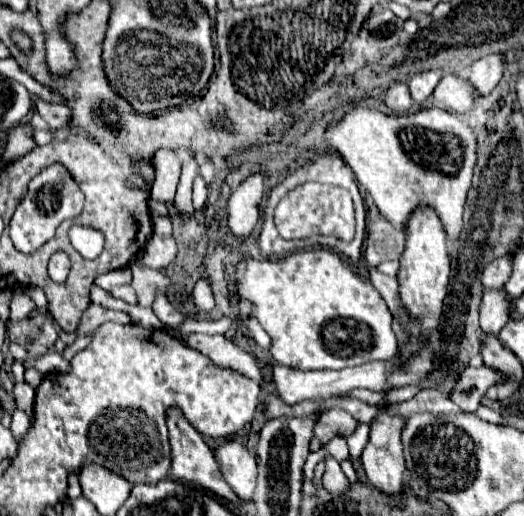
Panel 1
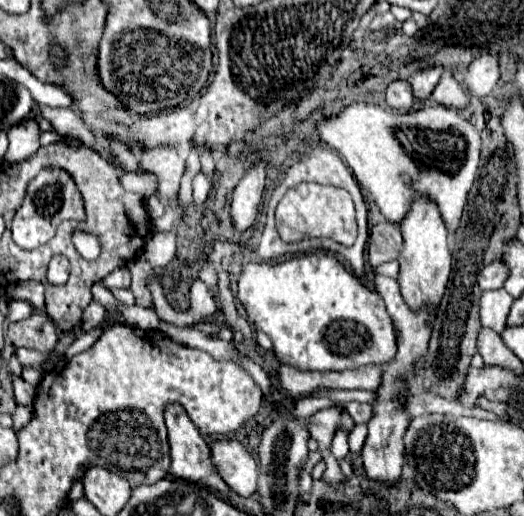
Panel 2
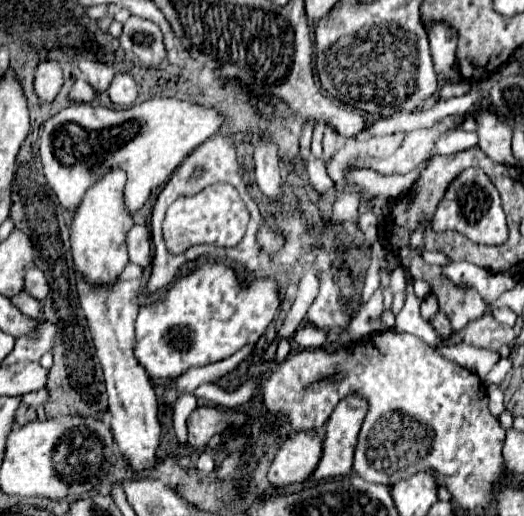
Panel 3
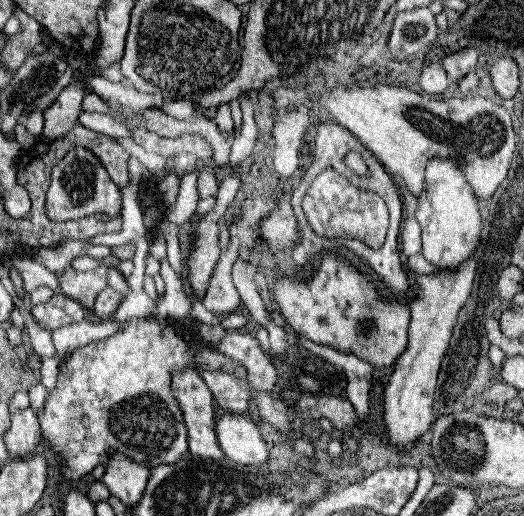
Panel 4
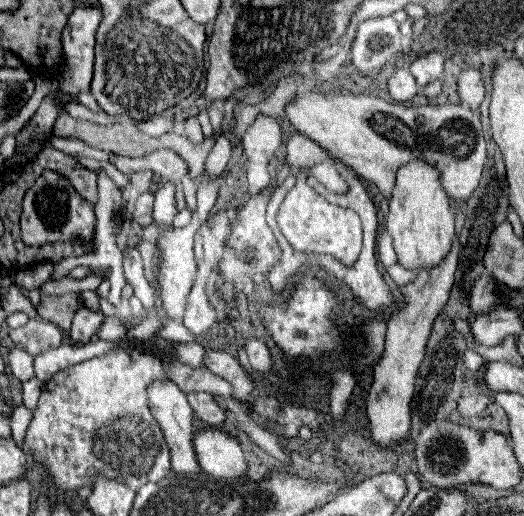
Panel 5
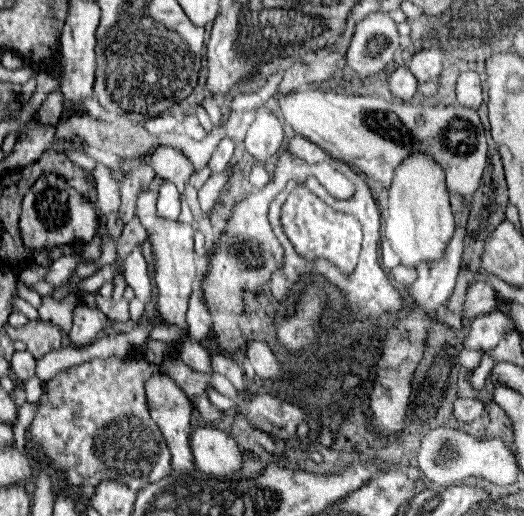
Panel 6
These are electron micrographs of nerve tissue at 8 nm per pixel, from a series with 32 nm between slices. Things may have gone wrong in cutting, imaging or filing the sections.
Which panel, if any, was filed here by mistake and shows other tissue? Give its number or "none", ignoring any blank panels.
none

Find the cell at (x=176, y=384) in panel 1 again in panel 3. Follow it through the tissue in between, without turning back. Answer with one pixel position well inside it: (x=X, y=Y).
(x=424, y=413)

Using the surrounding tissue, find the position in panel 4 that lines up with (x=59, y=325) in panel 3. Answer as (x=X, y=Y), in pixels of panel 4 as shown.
(x=487, y=319)

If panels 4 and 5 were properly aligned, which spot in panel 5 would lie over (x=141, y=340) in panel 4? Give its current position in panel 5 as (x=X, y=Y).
(x=120, y=360)

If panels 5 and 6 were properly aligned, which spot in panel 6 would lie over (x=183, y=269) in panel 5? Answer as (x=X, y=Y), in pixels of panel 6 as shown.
(x=183, y=269)

